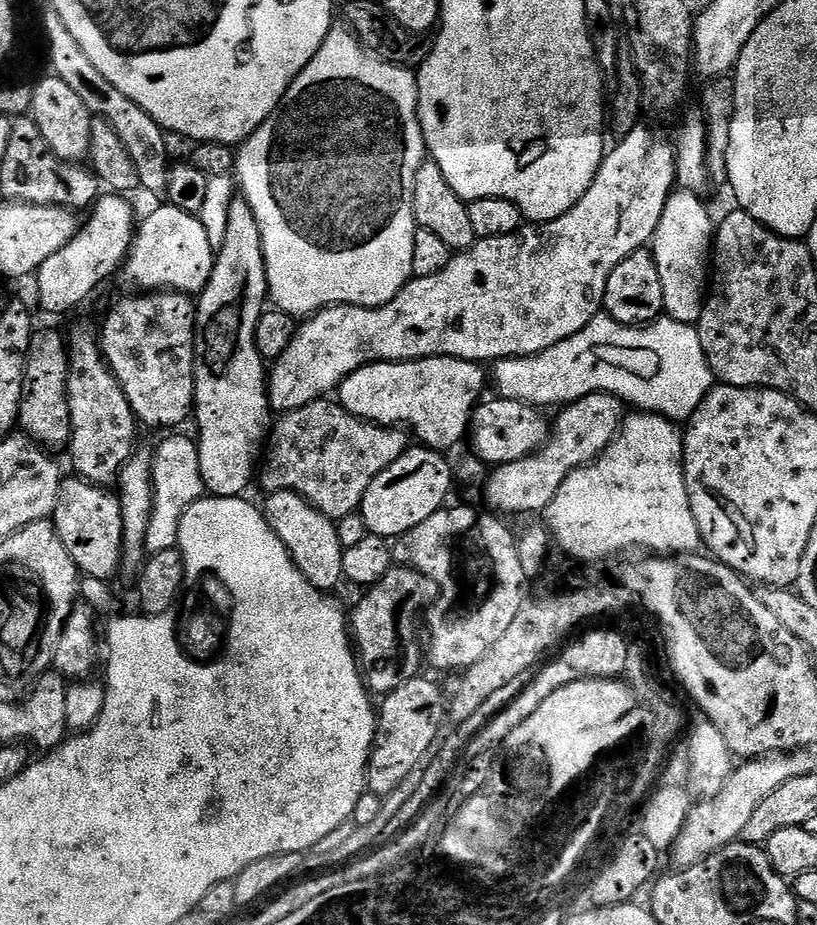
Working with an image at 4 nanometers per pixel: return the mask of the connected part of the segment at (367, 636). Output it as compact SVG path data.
M396 566L377 584L367 589L368 597L360 608L360 620L364 625L360 628L360 644L358 640L358 663L364 682L373 693L387 694L395 688L401 688L405 680L417 679L419 672L416 671L420 668L420 660L422 664L422 644L408 636L400 640L400 624L396 621L396 615L400 612L404 596L411 592L416 596L424 596L428 588L430 592L430 581L426 577L407 566Z

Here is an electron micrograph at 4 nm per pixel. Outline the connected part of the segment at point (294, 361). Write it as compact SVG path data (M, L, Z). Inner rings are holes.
M639 126L634 130L630 131L630 134L626 134L624 139L621 139L619 143L616 145L617 148L607 153L605 155L603 162L600 164L600 169L598 170L598 174L594 178L594 182L590 186L590 190L586 190L586 194L582 194L582 198L578 201L576 205L574 205L570 210L566 210L566 214L562 214L557 218L557 220L551 220L550 222L546 222L545 224L533 224L529 223L527 226L523 228L519 228L514 234L506 234L502 238L486 238L485 240L477 239L476 243L472 245L471 248L464 249L463 252L453 255L452 261L446 266L446 270L442 270L438 274L430 274L429 276L417 276L411 280L409 280L407 286L403 288L403 290L395 296L393 300L391 300L388 304L383 304L382 306L378 306L377 308L363 308L362 306L354 306L353 304L334 304L327 308L320 309L319 312L307 317L303 321L304 324L301 326L300 329L297 330L296 336L295 332L294 335L289 339L288 343L285 344L283 352L279 353L278 359L280 360L277 362L276 365L270 368L270 404L273 409L280 408L279 411L281 413L286 412L293 412L296 408L301 408L302 406L306 406L310 402L314 402L315 400L323 400L329 394L335 393L337 389L339 389L340 384L342 381L345 380L350 374L354 374L354 370L358 368L364 368L367 364L396 364L400 360L425 360L426 358L430 358L431 356L453 356L454 358L462 358L463 360L474 360L477 362L485 362L484 360L489 360L489 362L495 362L497 360L511 360L514 356L536 356L540 352L545 352L550 346L554 346L558 342L562 342L566 338L570 338L574 334L578 334L582 331L586 325L592 321L593 316L601 315L603 306L604 306L604 295L606 294L606 282L610 278L610 274L613 272L614 269L618 266L618 262L622 262L626 258L630 258L630 254L634 254L638 251L639 248L645 247L651 241L652 237L655 234L656 227L659 224L659 219L662 218L663 208L666 206L666 202L669 196L672 195L674 191L674 185L676 184L676 149L673 147L671 143L668 144L666 141L663 140L662 137L659 136L656 132L651 132L650 129L645 128L645 126Z

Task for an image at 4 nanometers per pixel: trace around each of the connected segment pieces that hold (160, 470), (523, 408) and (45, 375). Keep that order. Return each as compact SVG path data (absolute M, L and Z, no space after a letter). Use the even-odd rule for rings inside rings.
M168 434L156 448L152 461L152 513L146 530L145 553L168 552L180 543L180 523L194 501L205 495L202 470L199 469L199 450L192 436Z
M485 399L472 410L470 440L472 436L472 448L481 456L479 459L485 465L488 463L488 466L495 466L516 462L523 456L537 452L550 435L549 421L544 421L545 413L539 407L524 404L521 400L495 399Z
M48 328L45 332L36 330L32 333L28 361L24 367L24 393L18 424L45 449L69 447L72 423L68 405L68 341L63 331L60 333Z

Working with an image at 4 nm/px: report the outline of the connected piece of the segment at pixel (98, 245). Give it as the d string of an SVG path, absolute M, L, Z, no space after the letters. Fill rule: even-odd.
M101 195L95 201L91 209L92 217L81 227L69 244L62 246L58 254L50 254L46 262L42 262L40 269L34 273L36 280L36 292L40 295L40 304L48 312L68 312L76 308L103 280L108 280L112 275L117 275L118 269L128 257L128 251L132 249L132 237L135 236L138 227L138 216L132 213L132 208L120 196Z

